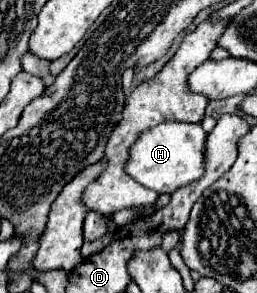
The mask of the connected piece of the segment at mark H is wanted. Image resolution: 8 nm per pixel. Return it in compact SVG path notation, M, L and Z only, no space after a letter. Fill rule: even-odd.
M166 121L144 133L132 143L124 171L140 185L156 193L172 193L180 185L188 185L204 173L204 129L200 123Z

